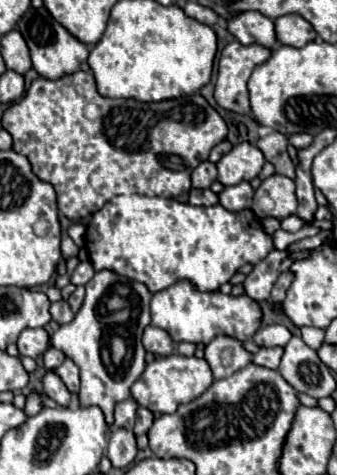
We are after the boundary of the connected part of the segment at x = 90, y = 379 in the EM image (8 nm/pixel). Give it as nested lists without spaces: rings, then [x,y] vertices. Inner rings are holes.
[[[103,269],[103,271],[97,271],[95,277],[85,285],[85,299],[83,299],[83,305],[81,309],[75,313],[75,319],[71,323],[65,323],[61,325],[53,337],[51,337],[51,345],[59,351],[63,351],[79,369],[81,369],[81,391],[79,391],[79,403],[89,407],[89,405],[97,405],[103,413],[105,413],[105,421],[111,425],[113,423],[113,407],[115,403],[127,399],[131,395],[131,385],[137,381],[137,377],[143,373],[145,369],[145,349],[141,345],[141,333],[143,333],[143,327],[147,327],[151,323],[151,311],[149,311],[149,301],[151,301],[151,293],[149,289],[143,285],[143,283],[137,283],[137,281],[131,281],[127,277],[121,277],[109,269]],[[117,283],[127,283],[141,299],[141,305],[139,305],[139,315],[137,315],[137,321],[135,321],[135,355],[129,363],[129,369],[107,369],[103,365],[103,359],[101,359],[101,329],[99,329],[99,301],[103,299],[103,295]]]

